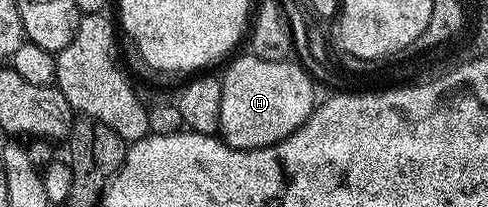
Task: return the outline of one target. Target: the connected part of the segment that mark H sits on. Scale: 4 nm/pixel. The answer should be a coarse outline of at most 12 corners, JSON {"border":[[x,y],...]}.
{"border":[[245,54],[221,76],[220,135],[251,151],[306,124],[297,61]]}

